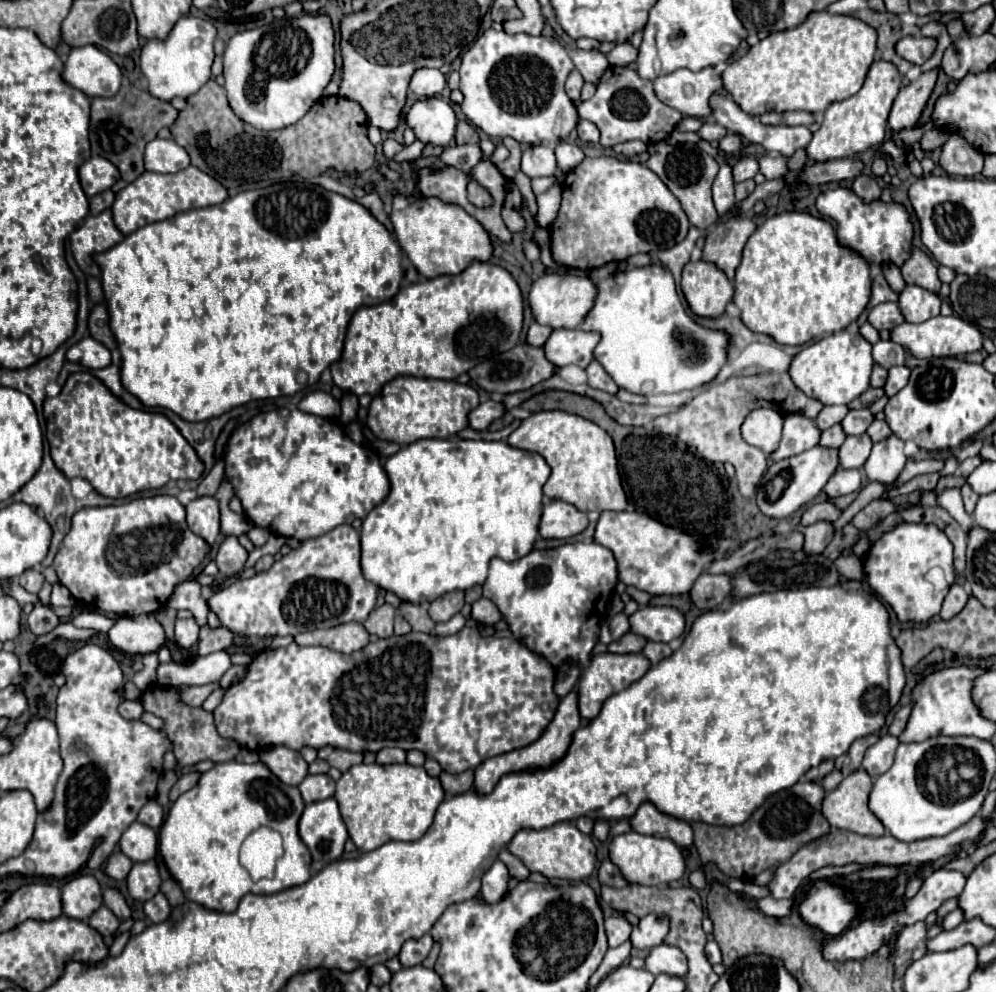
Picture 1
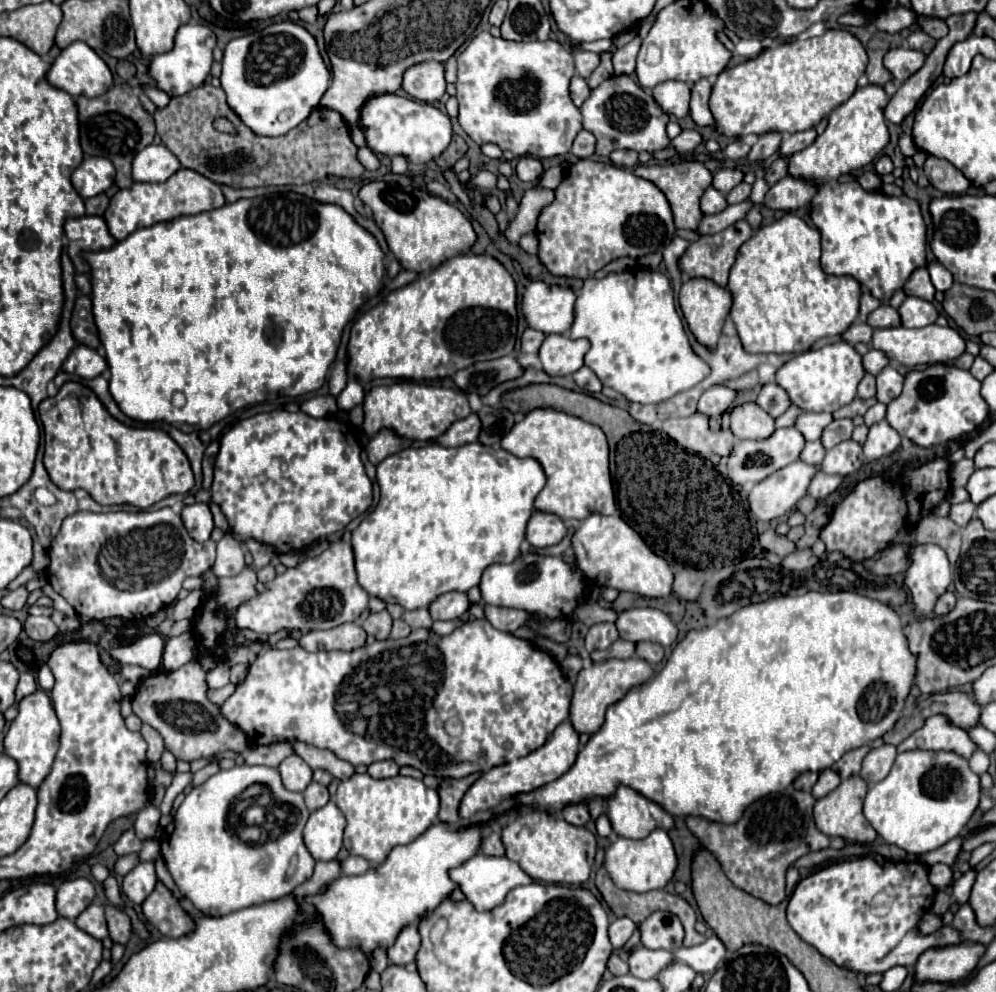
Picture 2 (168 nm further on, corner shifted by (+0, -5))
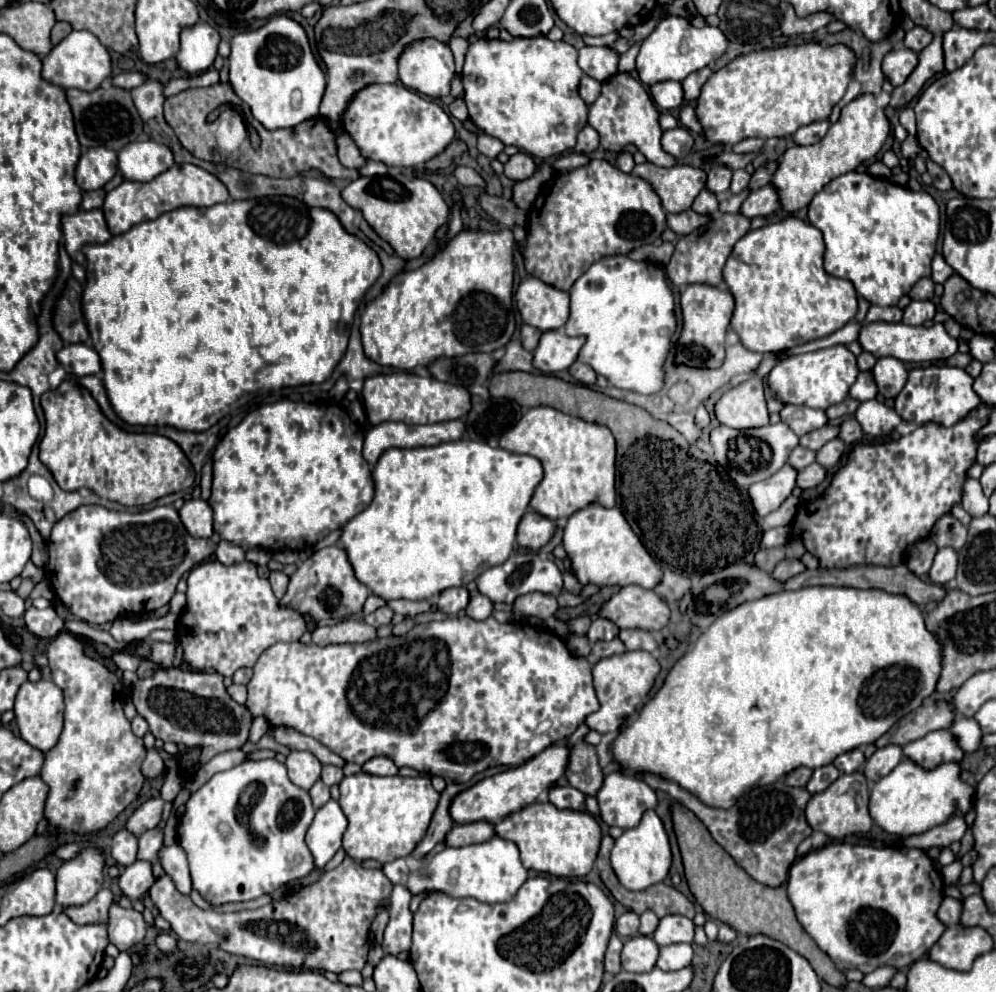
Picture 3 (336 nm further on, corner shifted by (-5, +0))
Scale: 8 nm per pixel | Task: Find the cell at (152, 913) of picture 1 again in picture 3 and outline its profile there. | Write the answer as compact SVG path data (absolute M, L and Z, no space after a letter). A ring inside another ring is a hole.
M345 857L339 867L325 871L317 883L253 911L203 911L175 889L169 875L163 875L153 883L149 897L179 939L213 943L229 953L261 961L267 967L305 967L309 971L331 971L339 975L343 971L361 971L365 967L371 947L371 919L389 905L391 889L393 883L381 869L365 869L351 857Z

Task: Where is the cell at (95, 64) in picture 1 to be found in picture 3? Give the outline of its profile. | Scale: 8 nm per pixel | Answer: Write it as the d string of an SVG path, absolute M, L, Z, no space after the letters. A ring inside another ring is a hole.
M71 31L57 47L53 47L49 57L43 59L43 79L63 89L75 87L81 91L95 91L95 87L99 87L107 77L111 77L111 57L89 31Z

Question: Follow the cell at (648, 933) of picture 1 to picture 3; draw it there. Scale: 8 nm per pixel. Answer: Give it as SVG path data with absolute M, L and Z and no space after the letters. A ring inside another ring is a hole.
M665 915L655 933L653 933L653 941L657 945L673 945L673 943L691 943L693 941L693 921L683 917L683 915Z

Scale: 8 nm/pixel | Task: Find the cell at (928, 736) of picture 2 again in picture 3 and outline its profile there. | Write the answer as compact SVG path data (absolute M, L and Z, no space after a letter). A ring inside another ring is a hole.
M939 729L907 743L903 747L903 755L915 759L917 763L923 763L923 767L935 767L935 763L961 761L965 751L959 747L957 737L949 729Z

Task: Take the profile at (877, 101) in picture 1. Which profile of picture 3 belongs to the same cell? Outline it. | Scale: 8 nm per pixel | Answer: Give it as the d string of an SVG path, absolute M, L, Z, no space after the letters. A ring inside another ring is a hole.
M865 93L853 99L851 103L847 103L841 109L839 121L829 127L827 135L819 143L807 147L793 145L783 153L779 161L779 171L775 171L771 181L779 191L783 209L789 213L799 211L801 207L809 205L813 195L819 193L829 181L833 181L843 173L853 171L859 163L873 159L881 151L885 139L889 137L889 131L891 131L891 123L885 115L885 109L877 105L875 95Z

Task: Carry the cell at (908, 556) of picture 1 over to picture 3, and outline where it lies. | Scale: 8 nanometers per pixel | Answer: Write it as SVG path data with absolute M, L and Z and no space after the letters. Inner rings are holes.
M951 547L939 549L933 567L929 571L929 579L937 585L945 585L947 581L955 579L955 571L957 571L957 553L951 551Z

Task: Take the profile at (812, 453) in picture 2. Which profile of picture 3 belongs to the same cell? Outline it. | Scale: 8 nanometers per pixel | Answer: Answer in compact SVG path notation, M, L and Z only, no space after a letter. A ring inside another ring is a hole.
M799 445L799 447L795 447L795 451L791 451L789 465L793 465L795 469L805 469L807 465L811 465L815 461L817 461L817 453Z

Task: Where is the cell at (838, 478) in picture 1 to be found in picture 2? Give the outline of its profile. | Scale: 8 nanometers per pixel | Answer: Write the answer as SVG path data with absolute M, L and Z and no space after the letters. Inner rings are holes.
M818 470L814 474L814 480L810 482L810 488L808 488L808 494L814 496L814 498L826 498L830 492L834 492L838 486L842 484L842 476L832 476L832 474L826 474L822 470Z

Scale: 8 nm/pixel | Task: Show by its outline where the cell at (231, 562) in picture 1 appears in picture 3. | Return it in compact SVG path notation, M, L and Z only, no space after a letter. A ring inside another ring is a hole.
M221 541L221 543L217 545L215 557L217 557L217 561L221 561L223 565L233 565L233 563L245 561L245 551L243 551L239 545L233 545L233 543L229 543L229 541Z

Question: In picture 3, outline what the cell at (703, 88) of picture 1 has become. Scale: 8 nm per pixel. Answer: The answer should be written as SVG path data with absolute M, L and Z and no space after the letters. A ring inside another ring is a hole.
M661 81L651 85L651 97L657 107L661 109L673 109L681 107L685 97L683 97L683 85L679 81Z

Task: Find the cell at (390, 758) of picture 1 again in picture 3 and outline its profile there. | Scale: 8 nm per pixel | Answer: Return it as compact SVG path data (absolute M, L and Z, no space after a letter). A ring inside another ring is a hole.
M373 757L373 759L369 759L363 765L363 771L371 773L371 775L381 775L381 777L385 777L385 775L397 775L399 773L397 765L389 757Z

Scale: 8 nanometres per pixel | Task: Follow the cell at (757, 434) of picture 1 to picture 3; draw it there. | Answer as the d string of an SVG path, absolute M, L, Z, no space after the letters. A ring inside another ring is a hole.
M765 353L757 373L729 389L715 405L717 419L733 429L755 429L769 423L767 401L763 395L763 377L777 365L781 353Z

